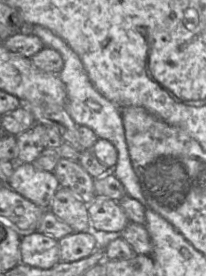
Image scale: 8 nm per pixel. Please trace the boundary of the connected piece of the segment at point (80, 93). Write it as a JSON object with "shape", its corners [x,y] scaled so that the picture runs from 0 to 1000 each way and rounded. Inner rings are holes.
{"shape":[[[117,76],[117,94],[136,94],[146,105],[160,105],[160,123],[204,145],[214,167],[252,170],[296,192],[311,217],[311,239],[286,264],[286,275],[311,301],[325,333],[316,399],[374,453],[403,453],[442,464],[476,500],[515,504],[558,529],[573,551],[573,580],[539,627],[549,623],[573,652],[597,667],[621,710],[670,725],[709,746],[709,728],[694,714],[670,645],[636,594],[607,500],[587,395],[549,370],[519,362],[466,326],[432,286],[388,207],[306,138],[252,116],[228,98],[189,87]]]}

